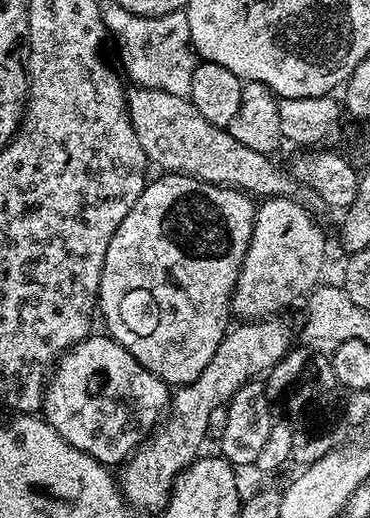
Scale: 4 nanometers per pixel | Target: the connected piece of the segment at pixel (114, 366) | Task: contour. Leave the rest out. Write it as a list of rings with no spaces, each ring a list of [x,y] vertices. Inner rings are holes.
[[[90,335],[86,337],[85,340],[80,341],[78,345],[71,346],[66,353],[62,353],[61,356],[57,358],[55,368],[52,370],[51,376],[48,378],[45,386],[43,420],[71,447],[75,447],[79,451],[91,455],[95,460],[101,462],[101,464],[106,467],[114,467],[113,465],[117,464],[117,466],[120,466],[126,458],[132,455],[133,452],[141,446],[141,442],[146,440],[146,438],[152,434],[153,430],[157,428],[159,422],[162,420],[163,414],[168,410],[171,400],[171,389],[164,381],[159,380],[154,373],[142,367],[118,341],[113,340],[113,338],[108,335],[100,336],[101,337]]]

